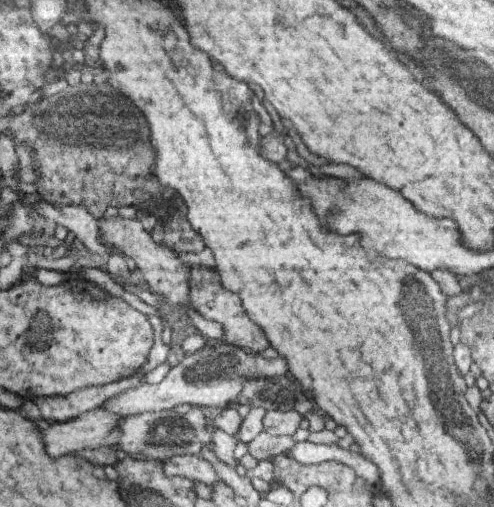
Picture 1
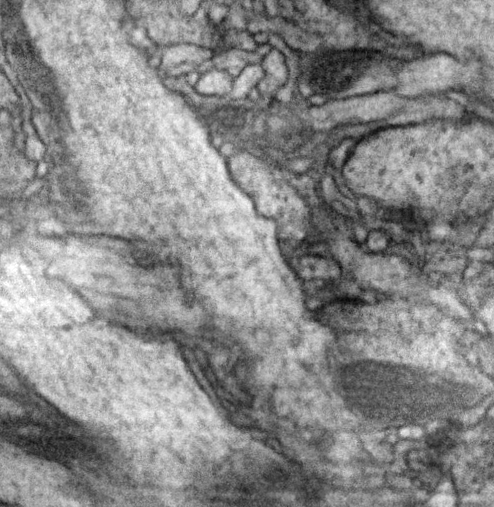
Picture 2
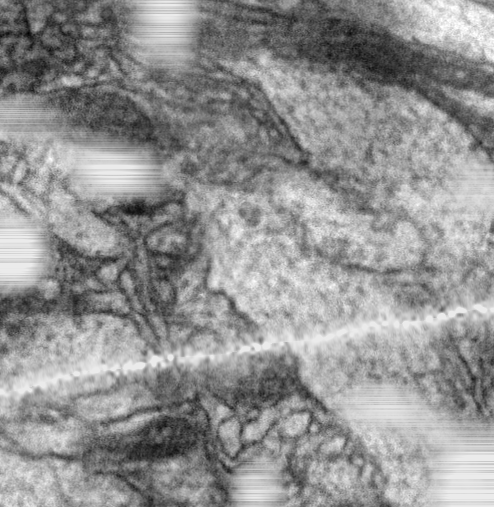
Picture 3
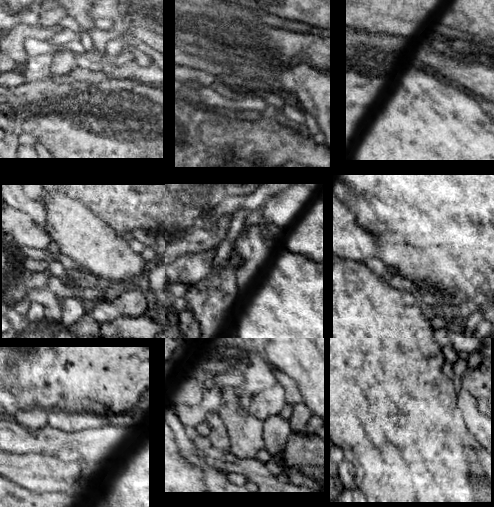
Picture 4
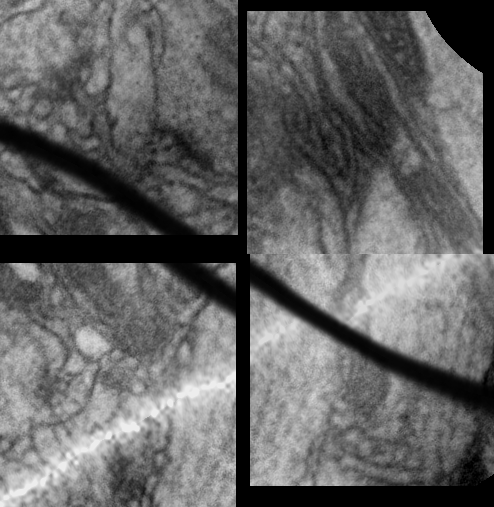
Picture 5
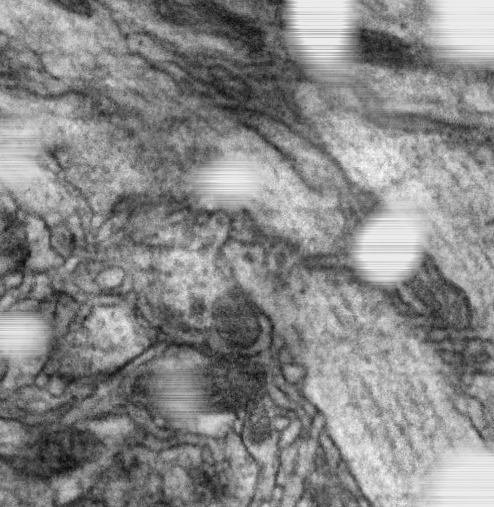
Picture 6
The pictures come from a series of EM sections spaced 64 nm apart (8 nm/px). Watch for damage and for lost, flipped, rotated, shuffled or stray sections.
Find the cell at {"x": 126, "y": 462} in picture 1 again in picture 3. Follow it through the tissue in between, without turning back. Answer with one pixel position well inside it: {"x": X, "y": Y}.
{"x": 183, "y": 493}

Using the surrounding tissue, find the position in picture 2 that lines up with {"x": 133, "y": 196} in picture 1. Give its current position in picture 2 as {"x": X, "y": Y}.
{"x": 360, "y": 313}

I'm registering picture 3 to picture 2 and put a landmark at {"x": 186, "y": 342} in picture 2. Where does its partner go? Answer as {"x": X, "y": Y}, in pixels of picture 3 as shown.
{"x": 298, "y": 166}

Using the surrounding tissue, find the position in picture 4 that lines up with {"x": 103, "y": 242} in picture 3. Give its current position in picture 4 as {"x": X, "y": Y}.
{"x": 125, "y": 265}

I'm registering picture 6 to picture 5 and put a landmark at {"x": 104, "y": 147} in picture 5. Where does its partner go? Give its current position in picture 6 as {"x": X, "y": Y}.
{"x": 83, "y": 257}

